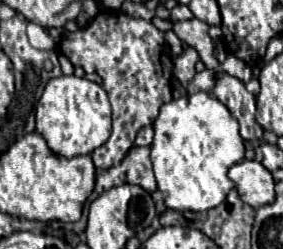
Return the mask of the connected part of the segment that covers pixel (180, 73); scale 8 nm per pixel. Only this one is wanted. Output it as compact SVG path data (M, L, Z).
M185 47L183 53L173 59L173 73L181 81L183 87L193 79L197 61L199 61L199 55L197 55L197 51L193 47Z

